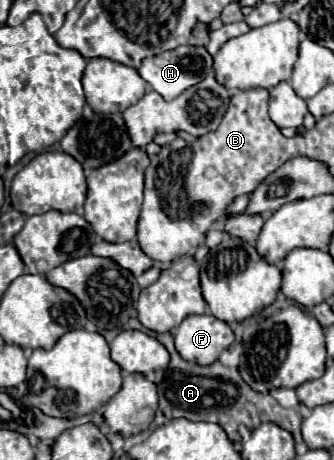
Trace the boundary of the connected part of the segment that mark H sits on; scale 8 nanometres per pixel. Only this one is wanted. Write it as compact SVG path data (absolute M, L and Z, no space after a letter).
M181 45L181 47L175 47L173 51L163 51L159 55L145 57L137 71L163 99L171 101L177 95L181 95L185 89L197 85L201 79L205 79L213 71L213 57L207 53L205 47Z

